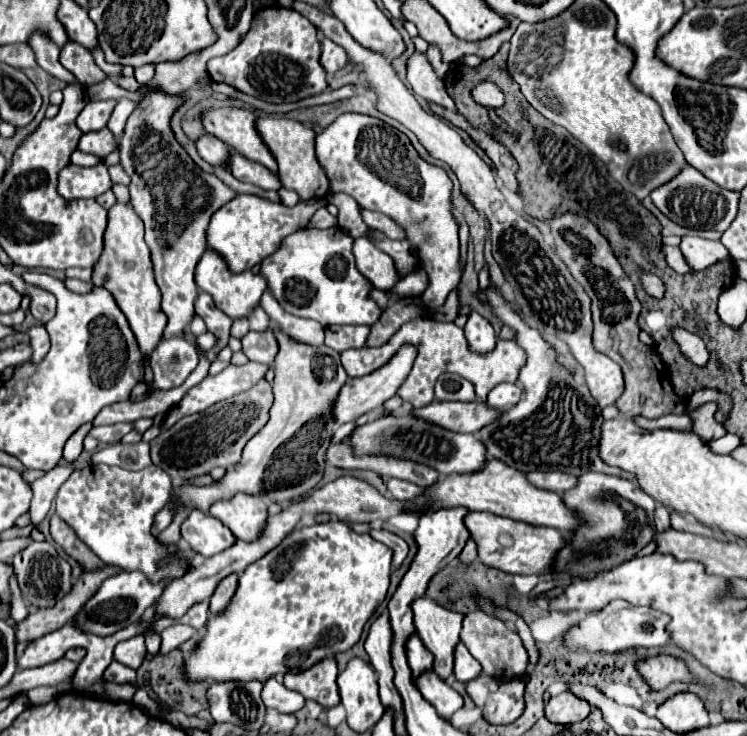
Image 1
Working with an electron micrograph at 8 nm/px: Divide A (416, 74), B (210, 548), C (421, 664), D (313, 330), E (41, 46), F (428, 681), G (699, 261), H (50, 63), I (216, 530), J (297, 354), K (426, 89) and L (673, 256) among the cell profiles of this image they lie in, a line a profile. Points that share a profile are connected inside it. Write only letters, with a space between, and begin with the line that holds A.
A K
B I
C
D
E H
F
G
J
L

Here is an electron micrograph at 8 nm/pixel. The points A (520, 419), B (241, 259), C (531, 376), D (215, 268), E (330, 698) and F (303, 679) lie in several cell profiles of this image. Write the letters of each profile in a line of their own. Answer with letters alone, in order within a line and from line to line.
A C
B
D
E F

